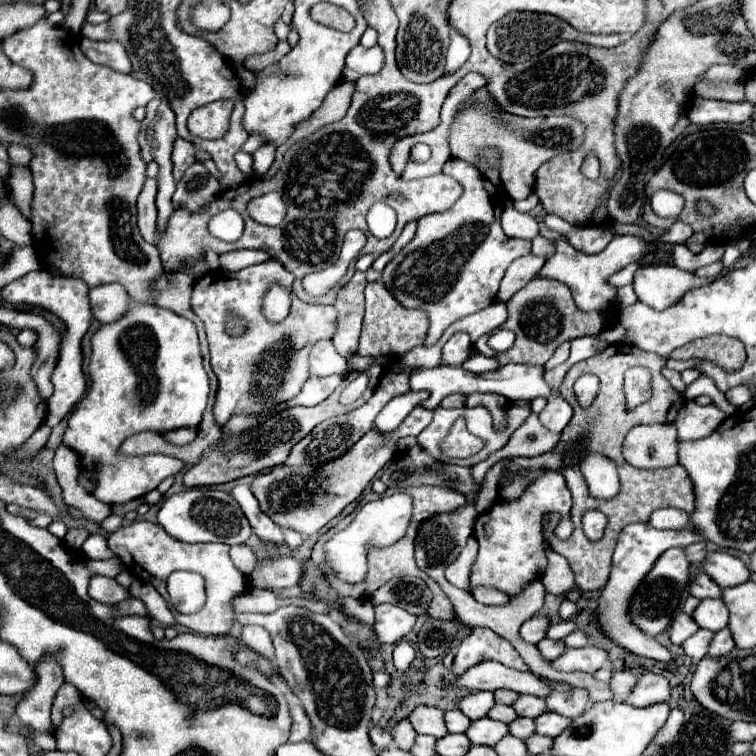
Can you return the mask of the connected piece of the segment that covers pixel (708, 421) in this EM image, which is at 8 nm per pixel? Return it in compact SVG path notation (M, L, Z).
M684 404L676 418L678 428L678 440L698 440L706 438L710 432L714 432L722 422L726 414L718 410L716 406L698 406L698 404Z

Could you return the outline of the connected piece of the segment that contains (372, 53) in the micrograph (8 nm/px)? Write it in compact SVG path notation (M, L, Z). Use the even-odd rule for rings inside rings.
M354 46L346 56L346 66L342 70L342 82L356 82L366 74L378 74L384 66L384 54L380 46L364 48Z

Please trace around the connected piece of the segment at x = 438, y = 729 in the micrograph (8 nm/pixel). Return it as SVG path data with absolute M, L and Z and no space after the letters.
M418 706L410 718L412 726L416 728L418 734L430 734L436 738L442 738L448 734L446 724L444 724L444 710L430 708L430 706Z

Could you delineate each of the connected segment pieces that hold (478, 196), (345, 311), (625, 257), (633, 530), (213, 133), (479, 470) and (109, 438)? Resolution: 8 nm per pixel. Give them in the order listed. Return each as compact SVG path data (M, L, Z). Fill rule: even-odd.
M450 158L444 164L442 172L452 176L454 180L458 180L464 186L464 196L460 196L460 200L450 210L446 210L442 214L428 214L428 216L420 218L414 240L410 244L406 244L382 272L382 282L394 294L394 298L398 302L402 302L406 308L422 308L424 312L428 312L430 330L428 330L426 346L432 346L434 342L438 342L438 338L444 334L444 330L452 322L490 306L496 300L500 280L502 280L504 272L508 270L508 266L512 264L512 260L530 254L530 246L532 246L530 240L508 238L502 232L502 226L500 226L502 200L498 196L496 198L492 196L492 184L484 176L480 176L480 172L474 166L470 166L464 160ZM444 238L446 238L444 248L430 248L434 242L444 240Z
M356 272L354 278L338 292L334 308L338 310L338 332L332 338L336 350L338 344L346 346L348 358L358 350L358 338L364 318L364 286L366 274Z
M634 234L614 236L612 242L600 254L594 254L594 256L576 252L562 238L556 240L554 245L556 247L554 258L542 266L542 270L540 270L538 276L542 276L542 278L554 278L554 280L564 282L572 290L576 306L580 310L586 310L586 312L588 310L602 310L602 312L606 312L612 306L612 302L616 298L616 288L612 288L608 284L608 280L610 280L612 274L616 274L618 270L622 270L630 262L638 262L648 252L654 252L654 254L660 252L660 248L654 248L654 242L646 242L644 238L634 236Z
M638 522L638 524L626 526L620 532L618 546L614 550L614 564L612 564L610 578L608 578L606 586L600 590L600 604L594 610L598 628L602 630L602 634L606 638L610 638L614 644L618 644L620 648L624 648L626 652L632 652L632 654L642 656L642 658L670 662L672 654L662 644L658 644L648 634L642 634L642 630L638 630L638 626L630 624L630 616L628 616L630 602L632 602L634 590L640 586L640 582L652 570L654 562L660 558L662 552L666 552L668 548L674 548L674 546L690 546L690 544L700 542L700 540L702 540L702 536L694 530L656 530L648 522Z
M242 92L234 100L212 102L206 106L197 108L196 112L192 112L192 116L188 118L190 132L194 132L194 134L198 134L198 137L208 140L214 140L224 136L229 129L230 116L232 116L234 104L238 100L244 100L246 94L248 92Z
M490 456L488 460L484 460L484 462L480 462L480 464L476 464L474 468L472 468L472 474L474 474L474 478L478 480L478 482L482 482L484 480L484 476L486 476L486 472L492 468L496 464L496 460Z
M130 302L130 310L124 318L112 324L102 324L92 340L92 354L88 364L88 376L92 380L86 396L76 404L74 412L68 418L68 428L64 432L62 442L78 452L80 466L88 470L96 470L98 474L98 486L94 488L94 496L102 500L104 504L124 504L134 498L140 498L154 490L164 478L176 476L184 470L184 462L174 456L118 456L118 448L124 442L124 438L136 434L136 432L168 432L174 428L184 426L198 426L202 420L202 412L208 404L208 376L202 366L202 354L200 354L200 342L196 334L196 326L158 306L142 306L136 302Z

